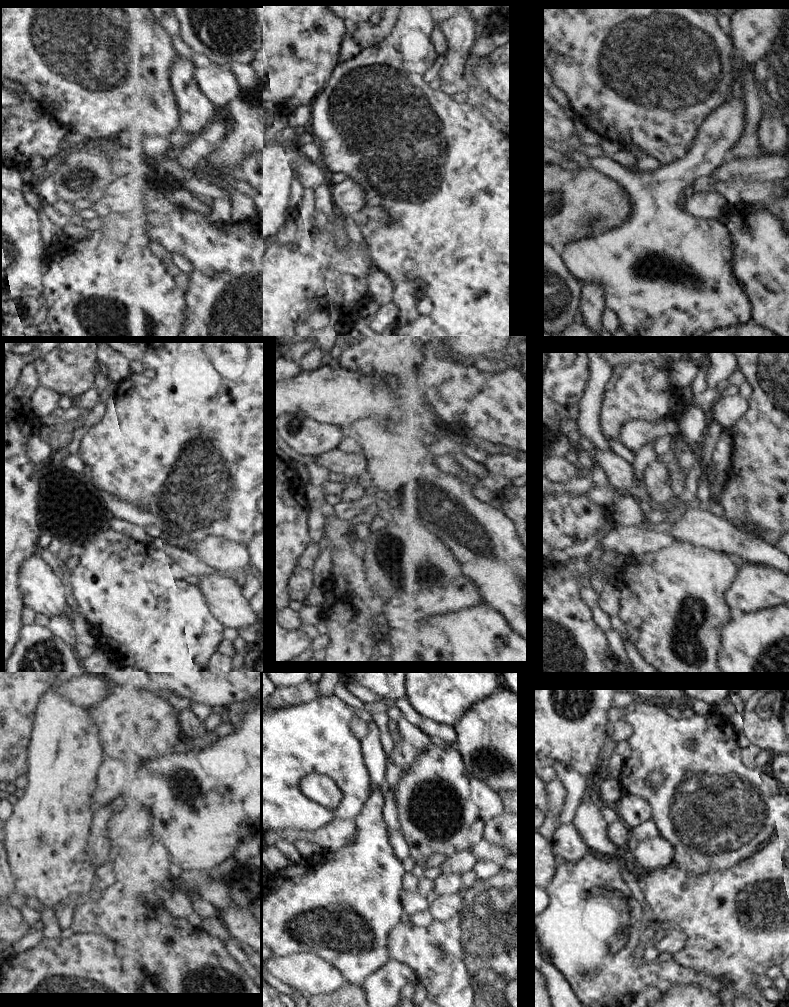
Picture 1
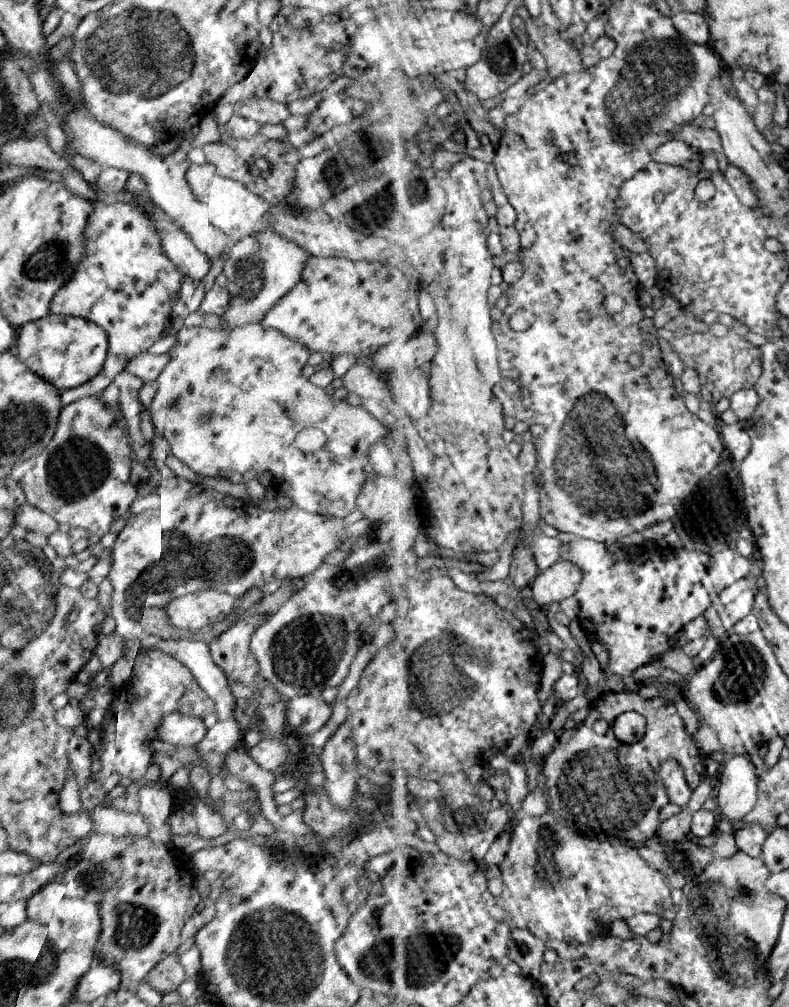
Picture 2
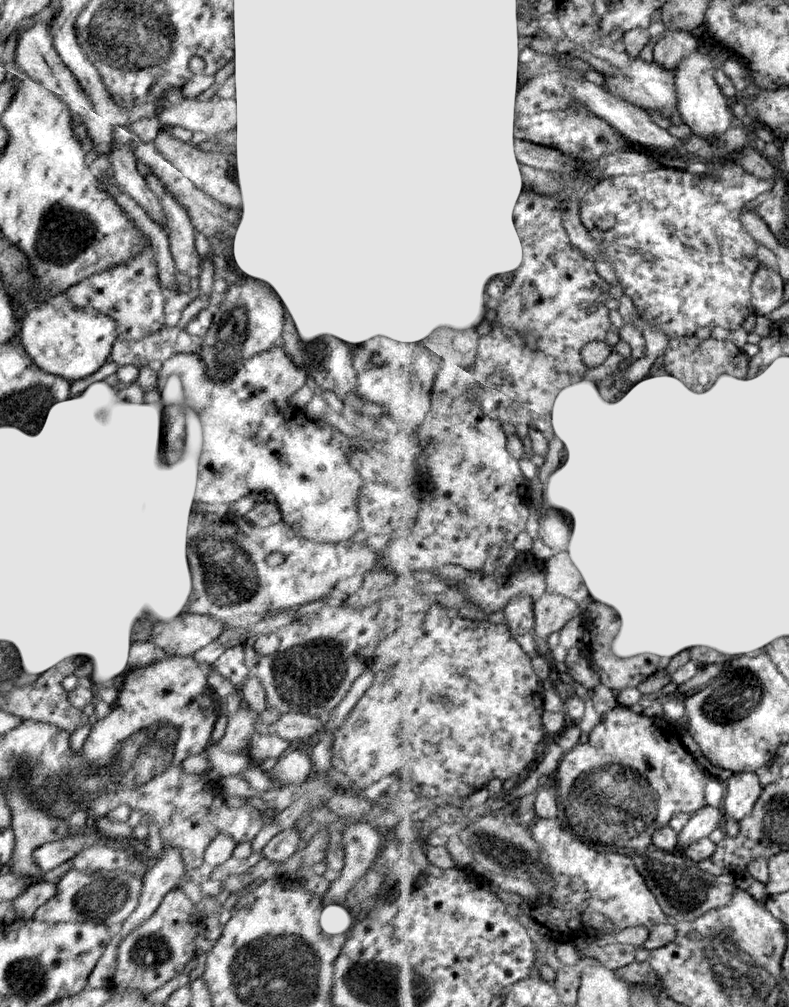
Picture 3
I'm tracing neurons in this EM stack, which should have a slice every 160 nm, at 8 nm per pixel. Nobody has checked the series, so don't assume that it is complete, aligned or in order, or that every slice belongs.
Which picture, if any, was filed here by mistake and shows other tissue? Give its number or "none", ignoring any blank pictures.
none

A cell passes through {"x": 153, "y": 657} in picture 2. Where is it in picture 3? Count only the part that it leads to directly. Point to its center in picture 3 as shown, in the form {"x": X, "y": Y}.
{"x": 164, "y": 713}

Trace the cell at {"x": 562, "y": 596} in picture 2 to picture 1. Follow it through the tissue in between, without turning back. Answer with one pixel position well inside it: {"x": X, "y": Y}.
{"x": 224, "y": 598}

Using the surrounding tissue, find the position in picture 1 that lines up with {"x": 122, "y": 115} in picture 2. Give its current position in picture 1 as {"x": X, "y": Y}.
{"x": 684, "y": 124}

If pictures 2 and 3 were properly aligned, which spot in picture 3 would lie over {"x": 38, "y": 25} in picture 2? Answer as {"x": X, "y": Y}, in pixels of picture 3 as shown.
{"x": 32, "y": 4}

